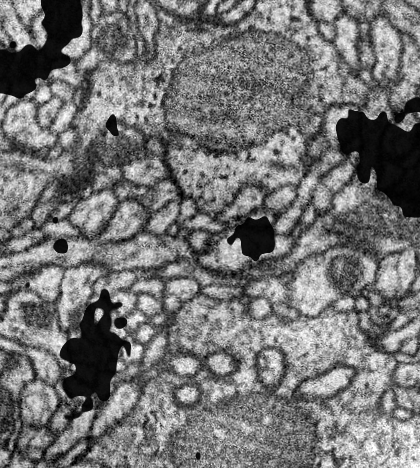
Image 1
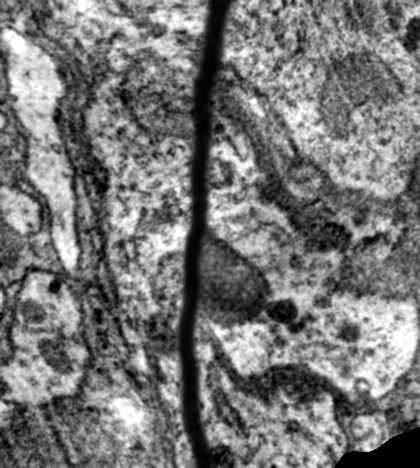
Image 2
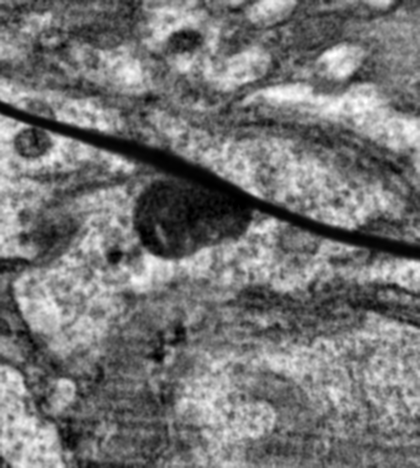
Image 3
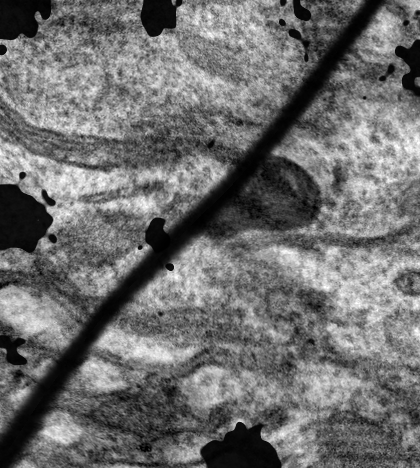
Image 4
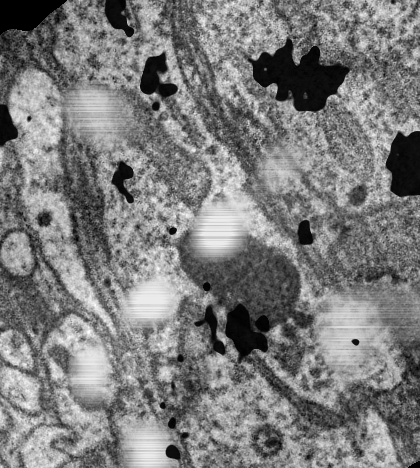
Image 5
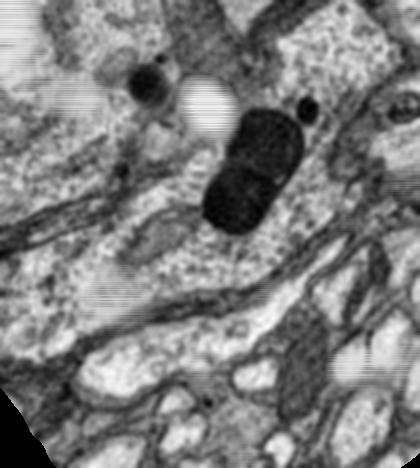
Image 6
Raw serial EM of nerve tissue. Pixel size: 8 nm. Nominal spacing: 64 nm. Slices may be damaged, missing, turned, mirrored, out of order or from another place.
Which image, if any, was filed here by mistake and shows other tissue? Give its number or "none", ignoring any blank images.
1

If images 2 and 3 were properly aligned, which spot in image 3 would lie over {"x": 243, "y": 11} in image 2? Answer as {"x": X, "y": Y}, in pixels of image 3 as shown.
{"x": 415, "y": 364}

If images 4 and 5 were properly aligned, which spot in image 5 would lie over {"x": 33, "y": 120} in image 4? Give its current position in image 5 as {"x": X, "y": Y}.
{"x": 197, "y": 6}

